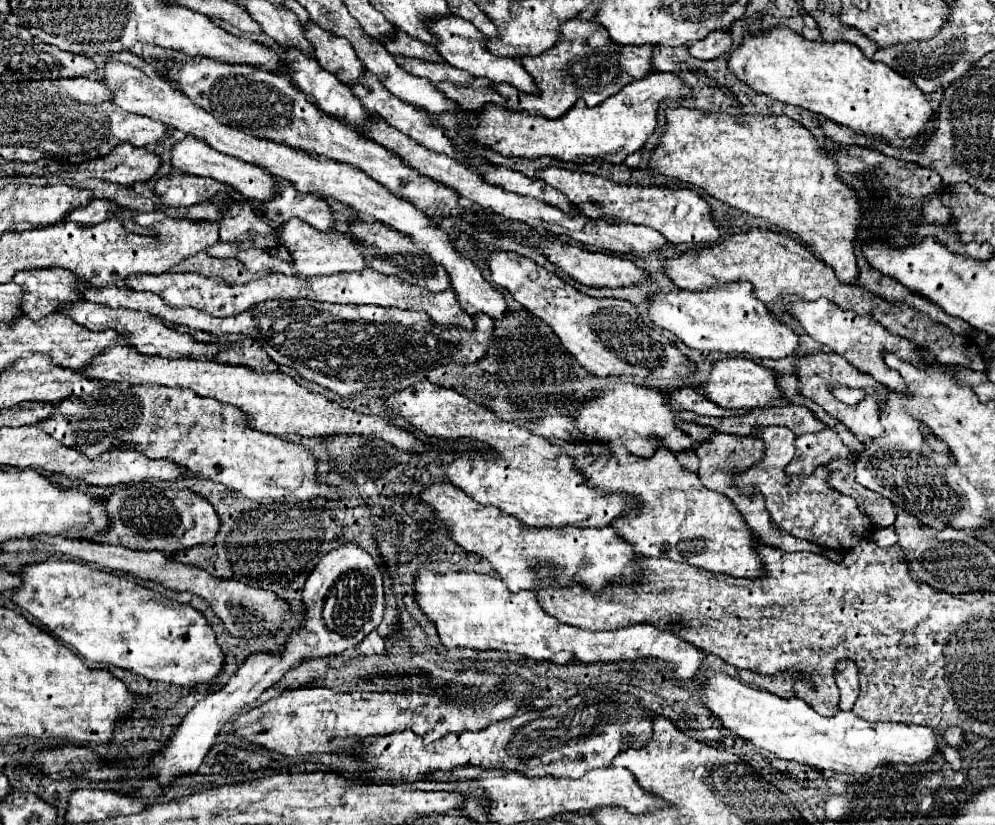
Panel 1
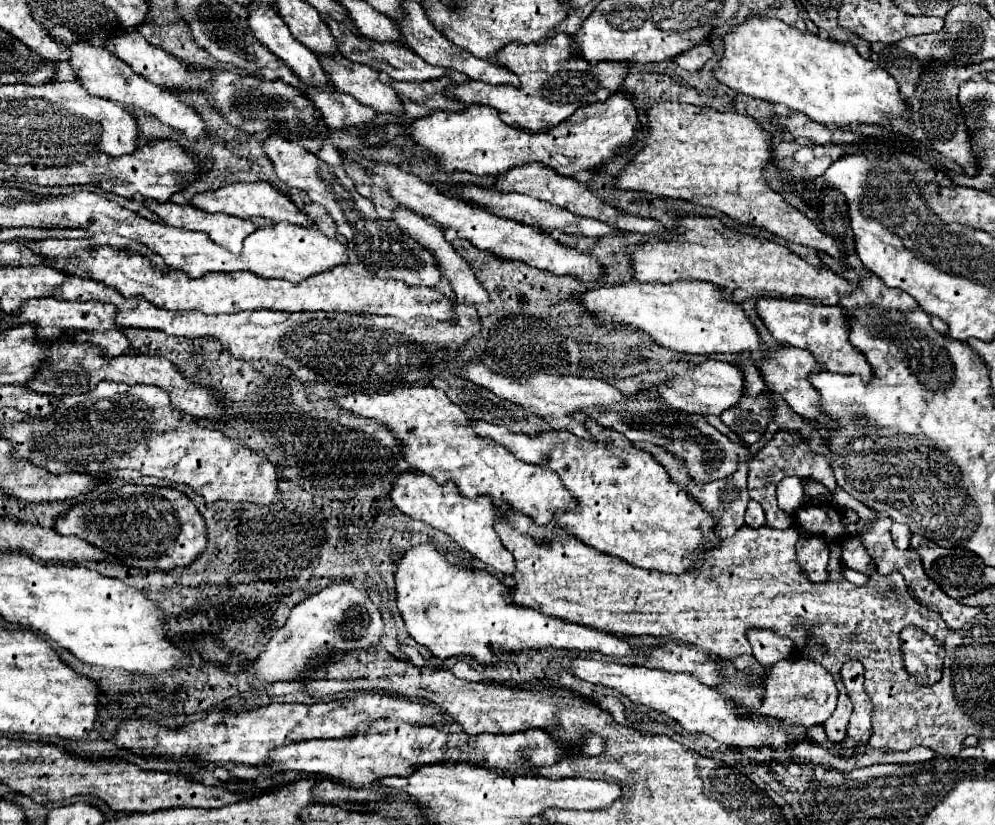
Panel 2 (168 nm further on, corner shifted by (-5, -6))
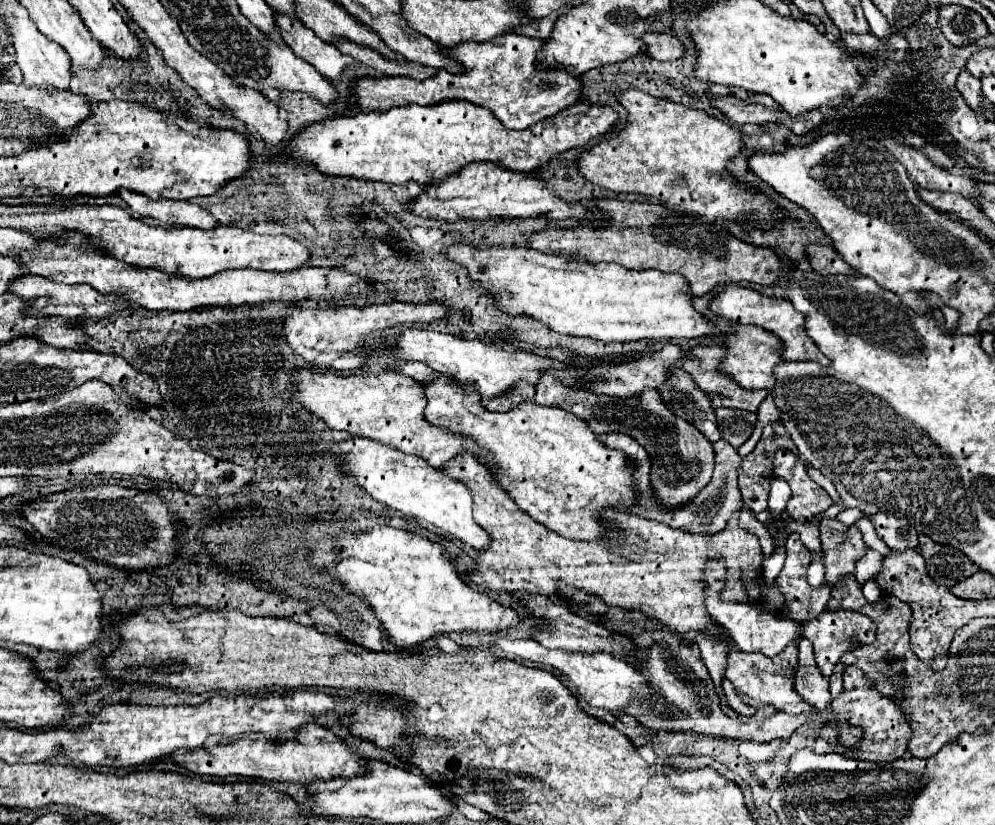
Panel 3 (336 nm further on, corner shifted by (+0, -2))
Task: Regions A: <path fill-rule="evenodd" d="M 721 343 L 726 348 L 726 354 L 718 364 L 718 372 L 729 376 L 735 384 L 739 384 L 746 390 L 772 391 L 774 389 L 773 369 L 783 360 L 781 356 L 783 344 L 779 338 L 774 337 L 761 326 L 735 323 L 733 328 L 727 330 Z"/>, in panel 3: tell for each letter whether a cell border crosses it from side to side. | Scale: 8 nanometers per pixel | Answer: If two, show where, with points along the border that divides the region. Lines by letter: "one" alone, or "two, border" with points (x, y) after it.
A: one

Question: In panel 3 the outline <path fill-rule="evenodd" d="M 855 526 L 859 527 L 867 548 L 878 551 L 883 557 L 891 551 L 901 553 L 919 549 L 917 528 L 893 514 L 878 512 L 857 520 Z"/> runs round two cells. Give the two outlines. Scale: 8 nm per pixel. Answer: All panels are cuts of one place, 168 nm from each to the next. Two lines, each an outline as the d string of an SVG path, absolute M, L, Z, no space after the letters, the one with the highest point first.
M882 512L869 517L878 539L886 543L891 551L901 553L919 549L919 533L909 521Z
M866 516L857 520L855 526L859 527L867 548L878 551L883 557L887 557L891 553L891 549L888 548L888 545L878 539L874 526L871 524L870 517Z

